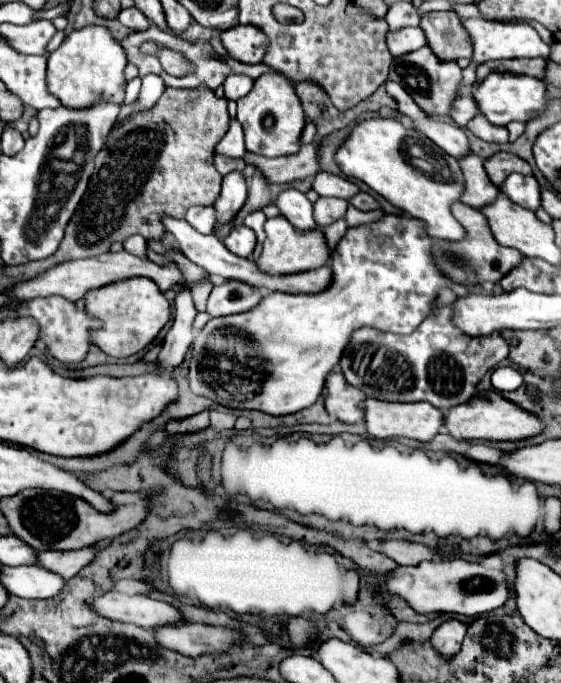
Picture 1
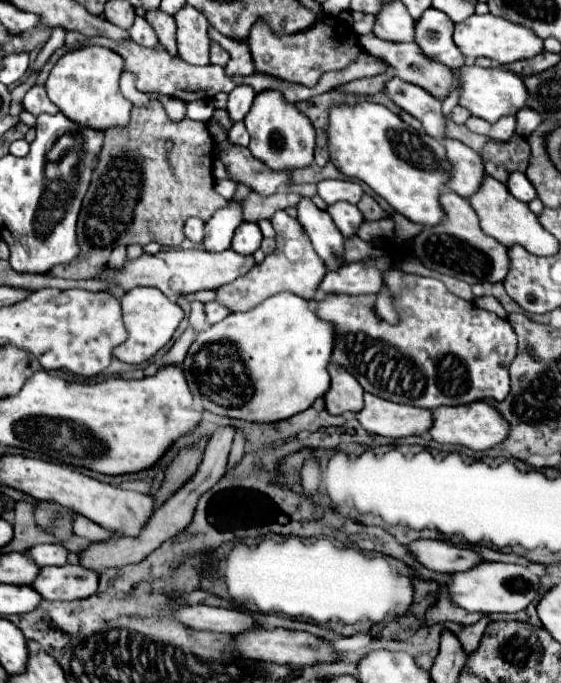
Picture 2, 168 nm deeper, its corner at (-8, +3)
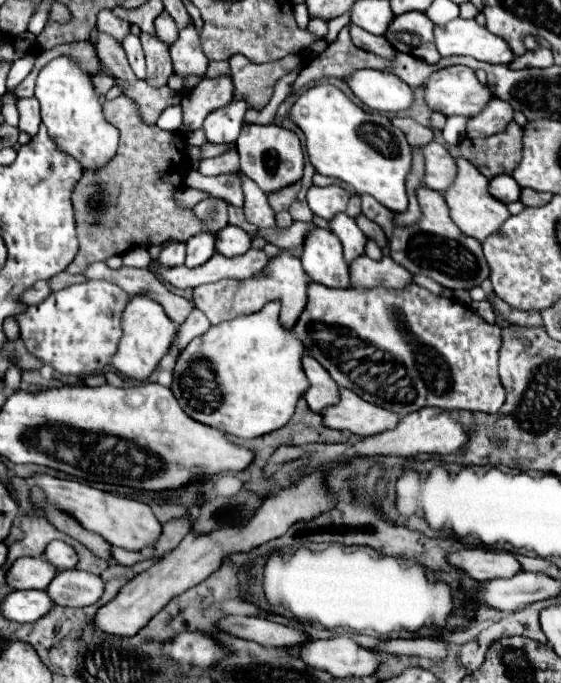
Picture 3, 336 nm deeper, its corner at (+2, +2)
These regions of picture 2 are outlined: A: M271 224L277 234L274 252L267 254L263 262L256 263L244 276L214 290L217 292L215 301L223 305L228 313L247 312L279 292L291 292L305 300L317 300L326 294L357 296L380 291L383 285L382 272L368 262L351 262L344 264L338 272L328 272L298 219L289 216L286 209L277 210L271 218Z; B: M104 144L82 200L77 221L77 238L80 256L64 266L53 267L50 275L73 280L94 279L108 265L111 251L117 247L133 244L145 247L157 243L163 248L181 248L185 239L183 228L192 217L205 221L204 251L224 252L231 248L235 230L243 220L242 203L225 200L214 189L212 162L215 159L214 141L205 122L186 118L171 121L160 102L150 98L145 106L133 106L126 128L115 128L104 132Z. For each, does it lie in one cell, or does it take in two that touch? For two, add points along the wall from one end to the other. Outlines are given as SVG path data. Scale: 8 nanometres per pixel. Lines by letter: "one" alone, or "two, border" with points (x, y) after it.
A: two, border (328, 273), (322, 278), (318, 286), (317, 295), (319, 297)
B: two, border (229, 201), (217, 211), (205, 222)

